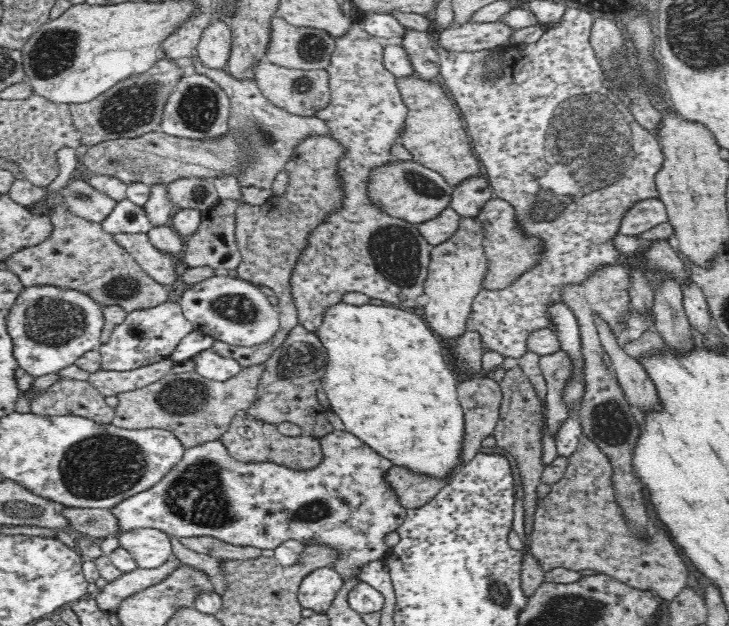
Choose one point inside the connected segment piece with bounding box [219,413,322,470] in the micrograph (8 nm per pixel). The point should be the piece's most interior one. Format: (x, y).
(247, 439)

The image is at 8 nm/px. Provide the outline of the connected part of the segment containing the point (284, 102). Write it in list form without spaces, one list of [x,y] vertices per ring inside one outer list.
[[[265,58],[254,64],[253,80],[262,94],[274,106],[287,110],[290,114],[302,117],[314,116],[316,111],[322,110],[330,100],[328,91],[328,73],[326,69],[303,70],[284,68]]]

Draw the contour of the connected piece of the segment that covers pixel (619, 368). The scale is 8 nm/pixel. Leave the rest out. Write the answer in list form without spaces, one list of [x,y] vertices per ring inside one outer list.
[[[592,314],[592,317],[602,347],[612,360],[617,383],[628,396],[628,402],[638,406],[643,412],[662,408],[655,385],[639,362],[623,350],[618,340],[618,332],[614,331],[601,316]]]

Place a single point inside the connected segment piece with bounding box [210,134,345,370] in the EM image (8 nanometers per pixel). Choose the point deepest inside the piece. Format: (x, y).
(270, 237)

